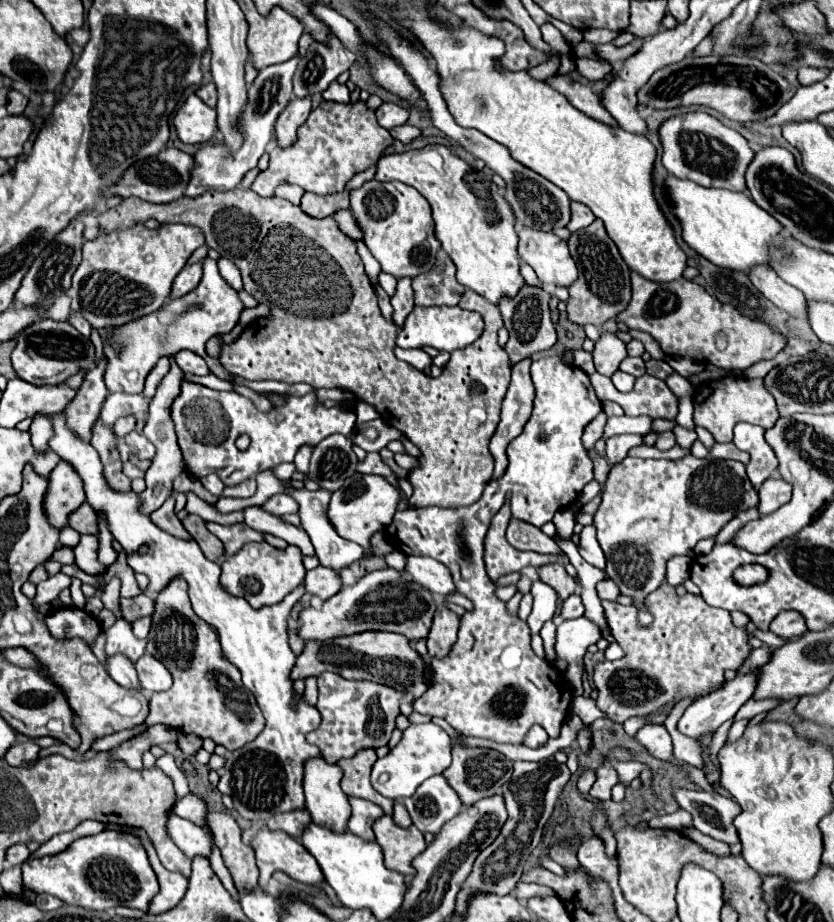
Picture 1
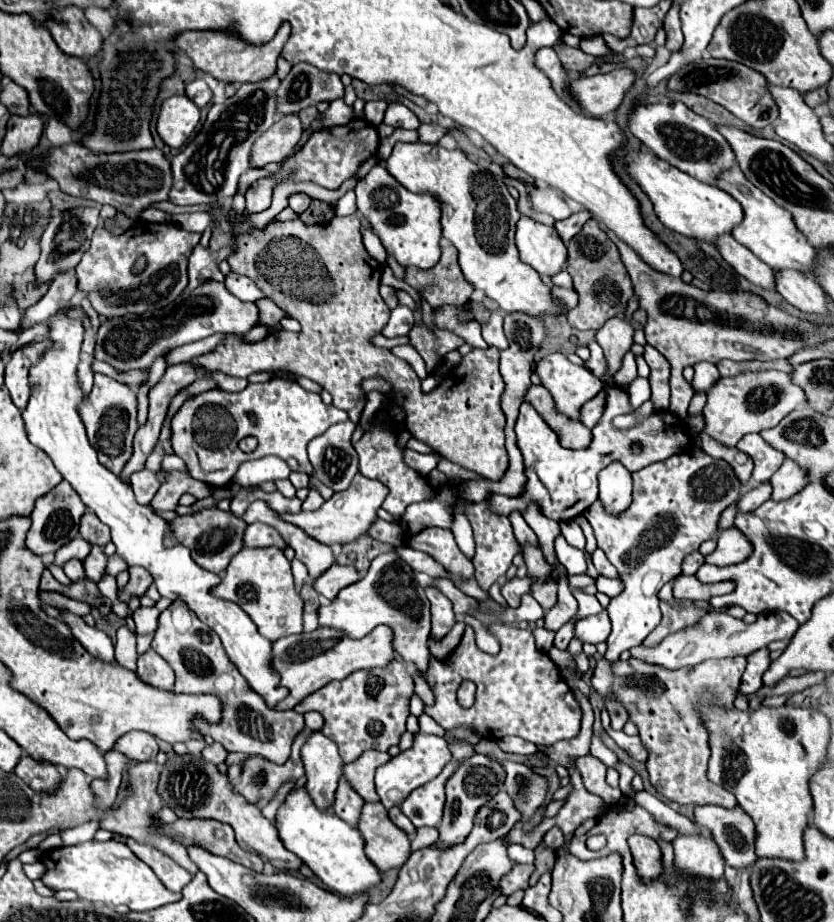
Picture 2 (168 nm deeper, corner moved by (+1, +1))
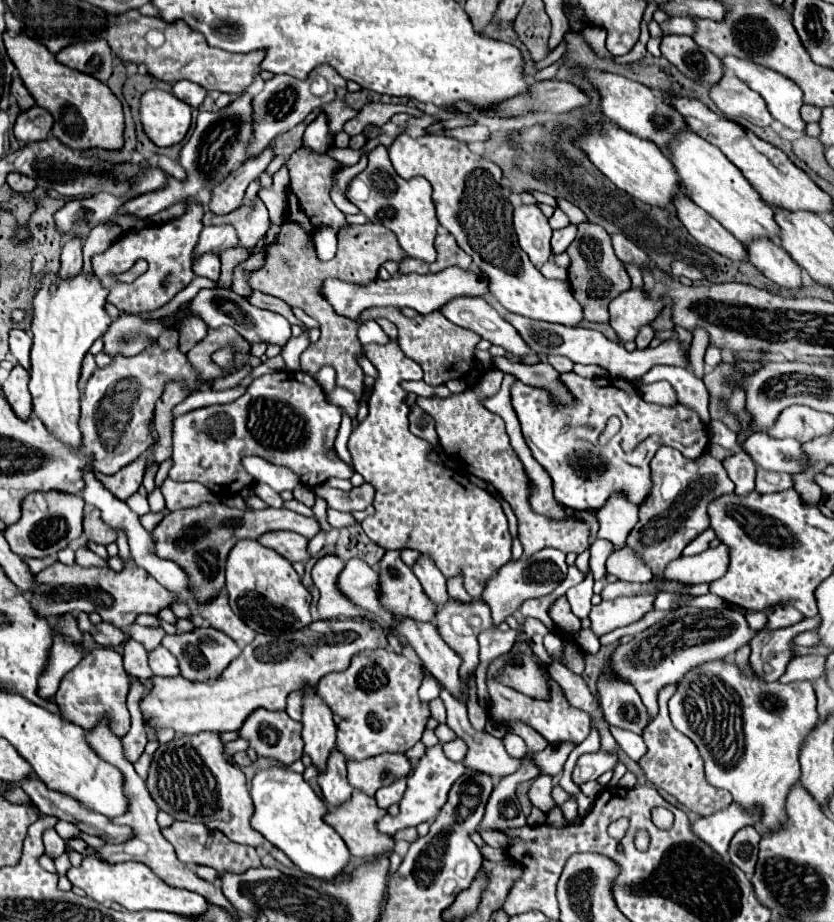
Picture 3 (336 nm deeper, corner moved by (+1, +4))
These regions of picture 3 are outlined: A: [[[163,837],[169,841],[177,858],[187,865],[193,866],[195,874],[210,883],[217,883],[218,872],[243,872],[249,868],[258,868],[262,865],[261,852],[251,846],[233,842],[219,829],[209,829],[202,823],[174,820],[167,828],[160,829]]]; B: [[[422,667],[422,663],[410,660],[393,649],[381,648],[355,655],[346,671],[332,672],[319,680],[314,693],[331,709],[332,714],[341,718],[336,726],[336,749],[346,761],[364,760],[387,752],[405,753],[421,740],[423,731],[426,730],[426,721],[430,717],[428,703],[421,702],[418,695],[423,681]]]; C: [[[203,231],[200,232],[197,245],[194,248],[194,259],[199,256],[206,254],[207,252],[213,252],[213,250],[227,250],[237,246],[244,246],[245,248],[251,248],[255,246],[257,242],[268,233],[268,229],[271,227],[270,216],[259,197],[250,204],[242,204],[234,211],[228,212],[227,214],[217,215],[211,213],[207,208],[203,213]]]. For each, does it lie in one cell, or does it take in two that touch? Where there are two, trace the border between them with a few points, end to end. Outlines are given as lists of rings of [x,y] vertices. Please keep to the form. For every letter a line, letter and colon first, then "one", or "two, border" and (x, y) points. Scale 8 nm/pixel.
A: two, border (193, 866), (202, 863), (218, 871)
B: one
C: two, border (204, 227), (214, 224), (229, 224), (235, 230), (238, 245)

